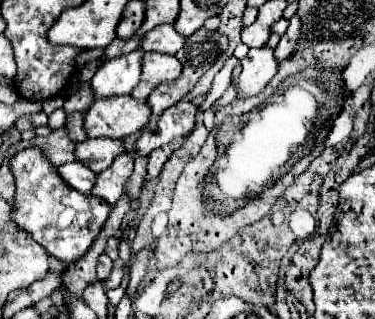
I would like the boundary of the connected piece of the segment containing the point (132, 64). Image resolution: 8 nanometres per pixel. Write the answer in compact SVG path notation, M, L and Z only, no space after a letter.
M134 50L126 56L106 60L96 70L96 74L92 76L94 100L108 98L108 96L118 96L118 94L130 94L132 88L140 80L142 56L144 56L144 52Z

